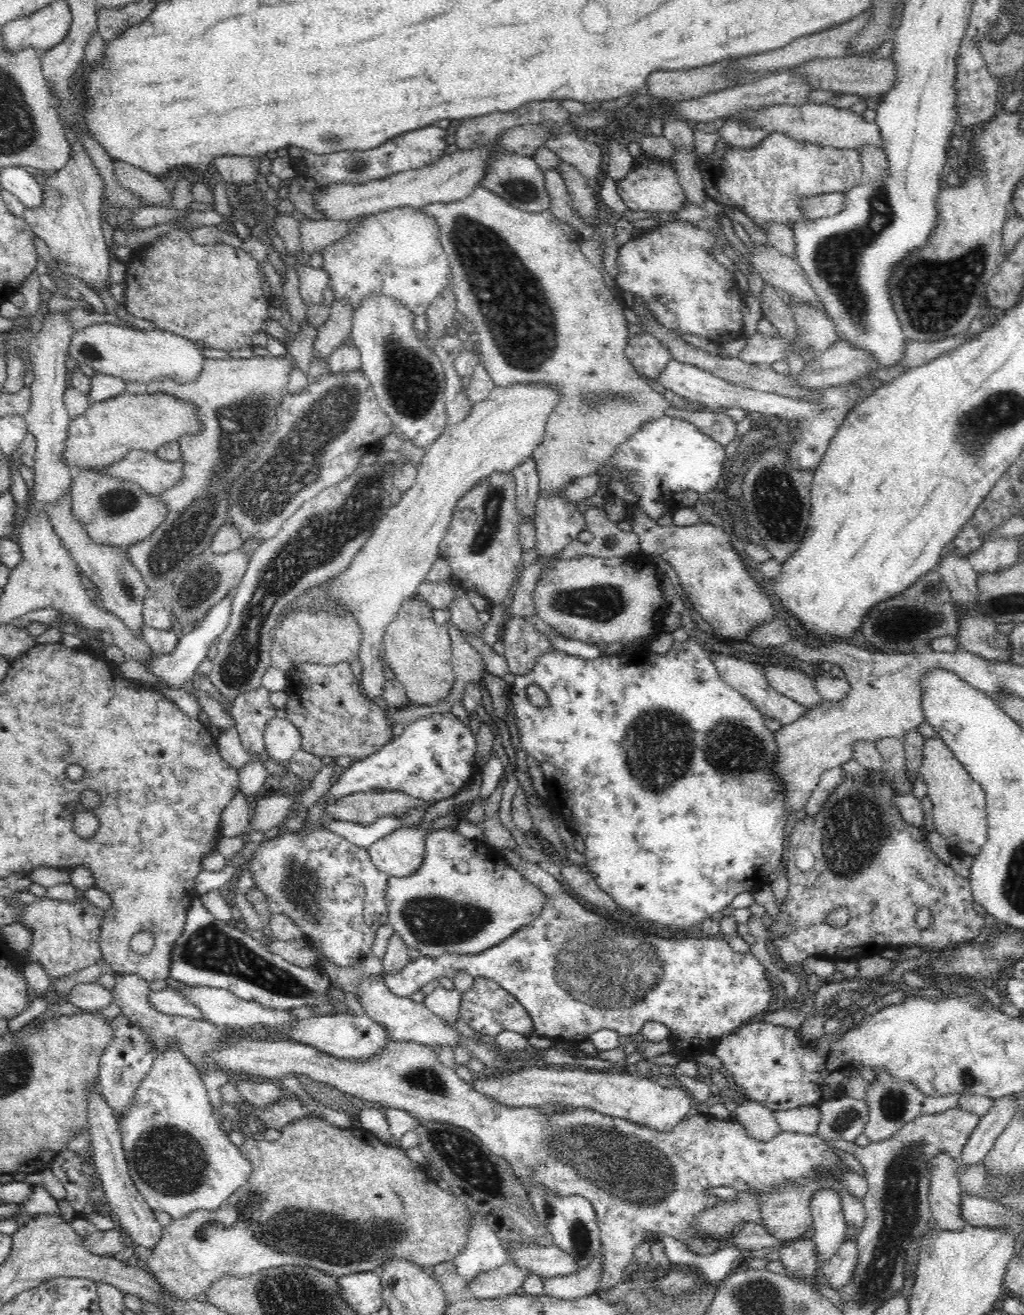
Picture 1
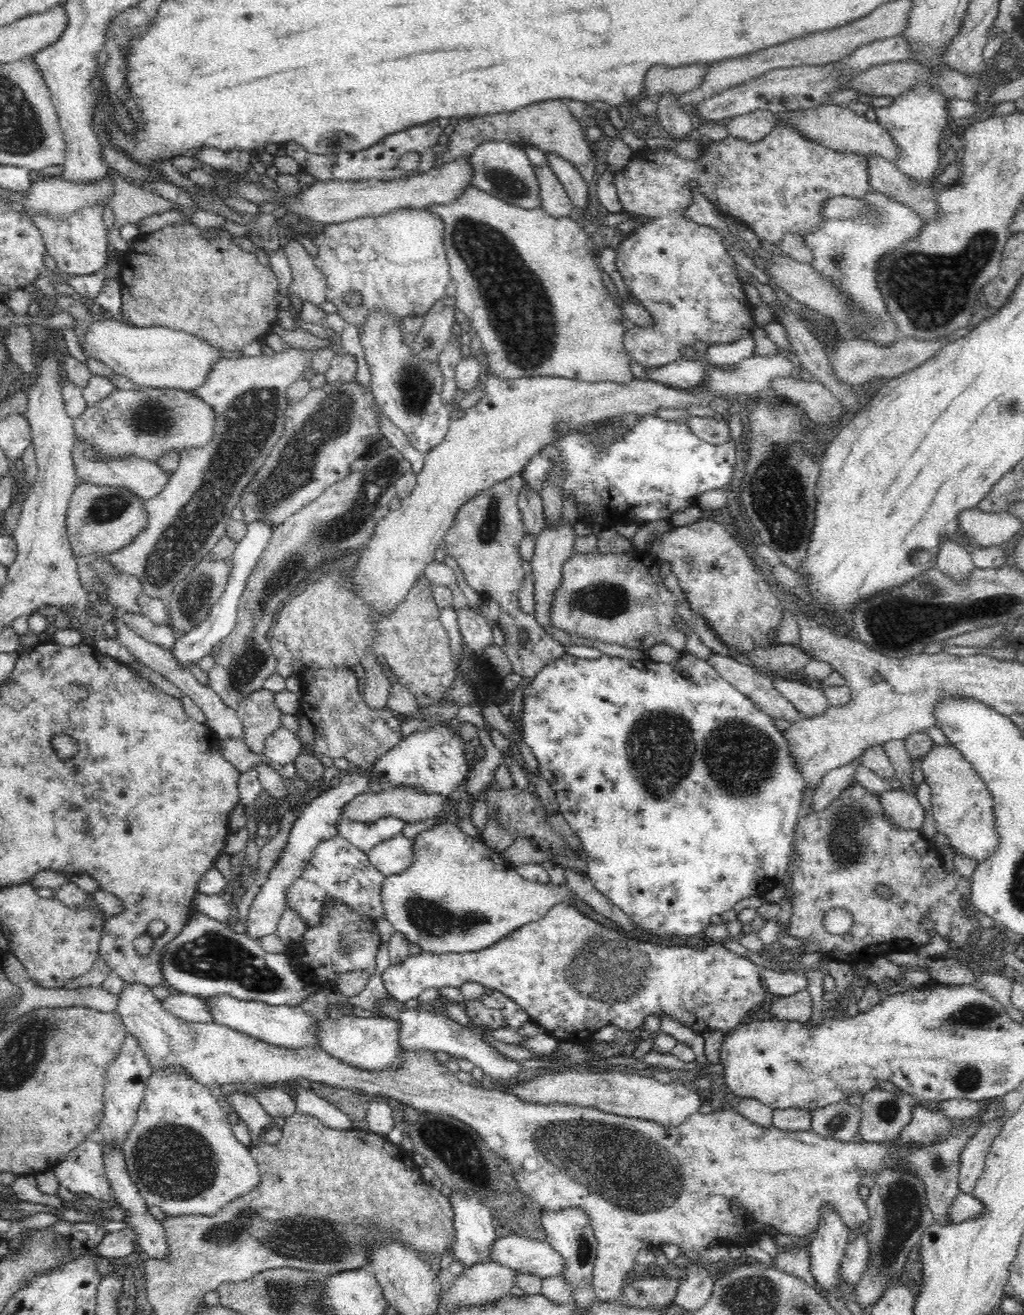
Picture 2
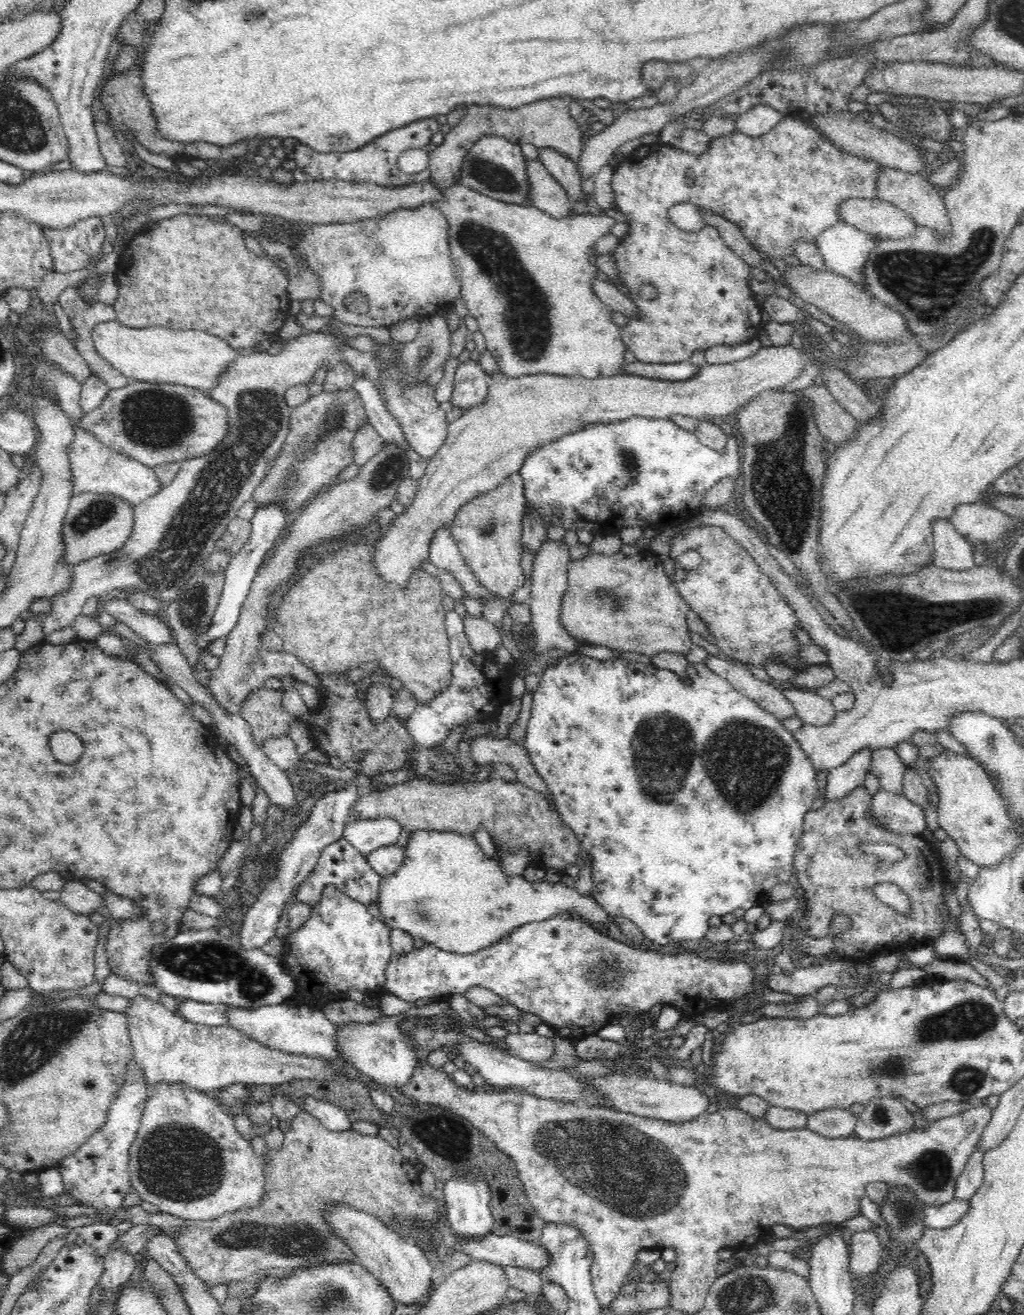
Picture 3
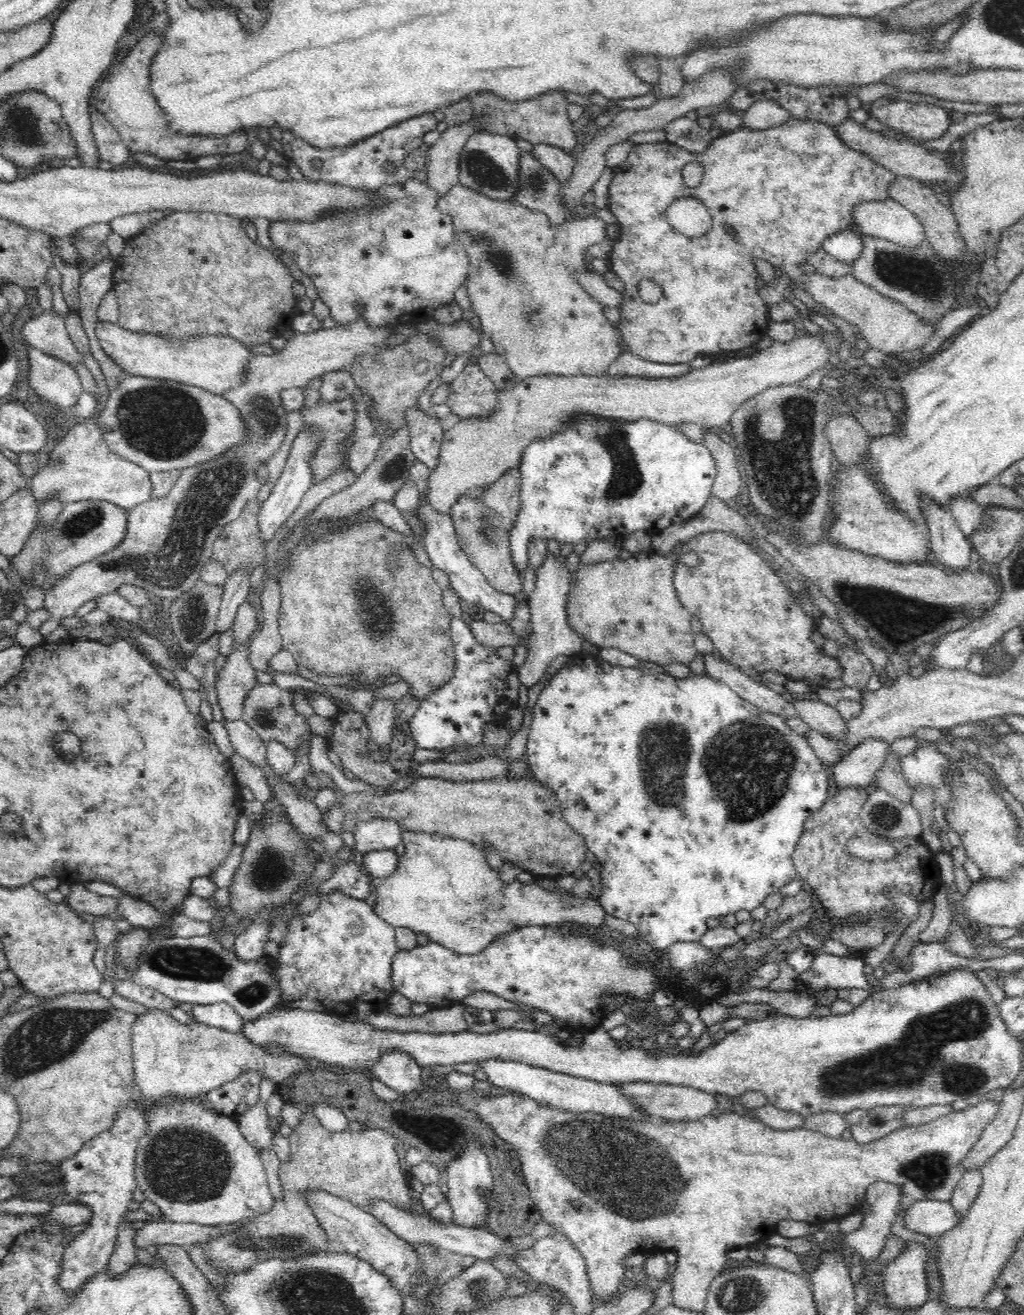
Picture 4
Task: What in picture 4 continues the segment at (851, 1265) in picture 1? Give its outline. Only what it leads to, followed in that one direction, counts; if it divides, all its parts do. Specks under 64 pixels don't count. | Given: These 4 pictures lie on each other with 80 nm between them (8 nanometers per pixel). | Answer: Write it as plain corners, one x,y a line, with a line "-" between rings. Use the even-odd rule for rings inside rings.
878,1181
871,1184
865,1194
865,1201
871,1206
869,1212
864,1214
860,1228
854,1230
845,1236
845,1245
855,1250
855,1256
859,1257
861,1265
870,1261
878,1262
886,1238
892,1232
892,1224
896,1219
896,1210
900,1206
900,1202
905,1200
904,1194
900,1191
900,1187
893,1185
890,1182

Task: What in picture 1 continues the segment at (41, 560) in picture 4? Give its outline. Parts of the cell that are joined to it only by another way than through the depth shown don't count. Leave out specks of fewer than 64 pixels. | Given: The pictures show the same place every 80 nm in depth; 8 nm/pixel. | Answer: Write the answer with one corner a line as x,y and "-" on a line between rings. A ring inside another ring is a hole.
78,470
71,484
71,510
86,534
100,544
125,548
150,536
165,519
165,504
135,482
112,478
96,470

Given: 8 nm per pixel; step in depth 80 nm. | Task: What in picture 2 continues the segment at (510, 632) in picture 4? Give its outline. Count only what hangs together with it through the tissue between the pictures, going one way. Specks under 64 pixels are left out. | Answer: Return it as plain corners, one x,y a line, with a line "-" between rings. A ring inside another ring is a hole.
468,605
459,611
456,610
456,615
458,615
460,633
464,637
467,648
482,654
488,646
492,646
494,642
492,627
482,612
473,611

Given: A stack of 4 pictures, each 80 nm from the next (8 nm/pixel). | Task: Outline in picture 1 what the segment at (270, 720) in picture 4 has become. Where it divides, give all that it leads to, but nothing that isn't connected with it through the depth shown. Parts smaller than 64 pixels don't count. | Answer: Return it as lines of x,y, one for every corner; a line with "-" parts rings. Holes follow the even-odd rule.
263,686
240,694
231,706
242,745
250,754
260,755
265,749
263,739
268,720
276,716
276,707
270,702
270,691

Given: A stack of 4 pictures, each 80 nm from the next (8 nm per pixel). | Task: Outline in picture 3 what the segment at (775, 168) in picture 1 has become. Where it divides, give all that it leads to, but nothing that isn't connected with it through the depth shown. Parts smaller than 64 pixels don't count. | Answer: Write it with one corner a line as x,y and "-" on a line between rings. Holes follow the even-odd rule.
785,117
782,119
772,130
766,132
762,136
750,136
738,131
732,134
711,139
708,150
702,154
696,155
691,152
684,152
679,148
667,145
662,142
655,142
652,144
641,145
640,148
632,151
628,156
628,162
620,164
615,168
615,173
612,179
612,188
614,189
615,209
622,212
626,216
626,223
629,226
629,232
622,237
614,249
613,257
615,260
618,274
620,275
621,282
628,288
628,299
636,305
640,316
636,318
628,318
628,324
622,328
621,338
624,345
628,350
634,353
634,358
639,362
646,364
671,364
685,362
690,359
696,350
706,350
715,346
734,346
749,342
750,340
757,339
760,332
765,328
762,323
762,312
755,300
755,294
750,289
750,269
744,259
737,255
720,236
720,231
712,225
705,225
704,231
697,235
690,235
689,232
680,230
667,215
668,209
679,202
690,202
697,204
700,207
709,210
726,220
732,221
740,230
743,235
749,240
749,243
760,252
764,252
767,256
772,256
776,260
783,260
784,256
794,255
794,244
805,240
810,244
816,243
816,238
832,228
834,224
841,222
838,217
838,204
846,202
848,198
862,197
875,199
878,196
878,170
880,164
873,160
861,159
860,156
848,154
846,151
841,151
832,141
826,139
824,133
820,133
816,127
812,127
809,121
803,121
794,117
-
686,176
690,176
693,180
693,186
686,184
-
650,282
658,290
658,296
653,300
644,300
640,296
640,288
643,284

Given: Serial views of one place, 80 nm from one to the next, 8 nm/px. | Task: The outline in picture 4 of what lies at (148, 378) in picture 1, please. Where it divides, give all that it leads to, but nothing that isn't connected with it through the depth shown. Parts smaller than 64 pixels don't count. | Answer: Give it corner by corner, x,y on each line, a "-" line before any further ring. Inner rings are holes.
100,321
95,332
104,352
124,371
124,377
172,380
204,388
217,395
240,386
249,363
255,358
249,346
228,336
191,337
186,341
176,341
170,337
130,332
116,322

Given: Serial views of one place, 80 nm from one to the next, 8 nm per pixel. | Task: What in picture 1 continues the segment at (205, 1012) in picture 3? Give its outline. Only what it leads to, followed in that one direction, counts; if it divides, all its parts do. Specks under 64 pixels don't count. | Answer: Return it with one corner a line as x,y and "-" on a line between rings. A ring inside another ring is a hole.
166,987
159,991
149,990
148,1001
150,1005
167,1015
185,1016
192,1020
205,1020
202,1011
192,1003
190,999
186,999
182,993

